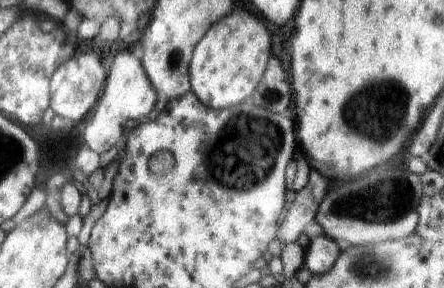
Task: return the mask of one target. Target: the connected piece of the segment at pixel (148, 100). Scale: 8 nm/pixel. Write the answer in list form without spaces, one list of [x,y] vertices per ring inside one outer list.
[[[122,48],[113,60],[102,95],[96,102],[95,108],[85,116],[87,122],[85,130],[83,130],[83,138],[87,147],[97,154],[107,152],[119,142],[121,136],[127,133],[127,122],[134,121],[133,125],[135,125],[135,122],[146,120],[156,102],[157,90],[149,82],[145,68],[143,68],[143,62],[133,52]]]

